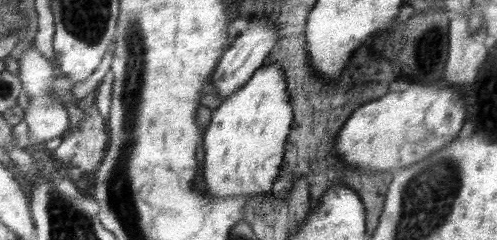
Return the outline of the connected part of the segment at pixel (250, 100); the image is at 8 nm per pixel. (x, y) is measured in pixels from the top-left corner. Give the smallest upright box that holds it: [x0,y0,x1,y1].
[205,64,293,202]

